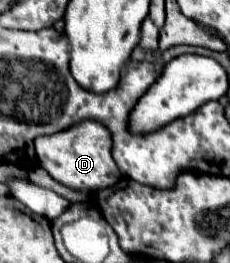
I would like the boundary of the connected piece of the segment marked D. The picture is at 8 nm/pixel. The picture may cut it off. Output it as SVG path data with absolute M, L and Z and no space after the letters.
M83 121L65 131L35 139L35 151L41 161L41 167L55 181L75 191L97 191L103 187L113 187L121 179L117 163L111 155L111 147L111 133L99 121Z

